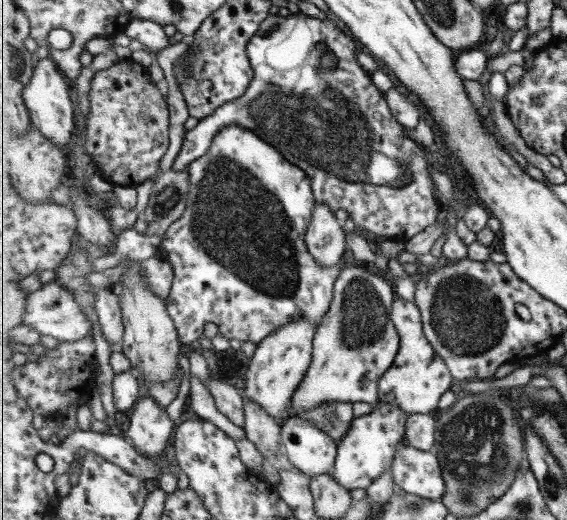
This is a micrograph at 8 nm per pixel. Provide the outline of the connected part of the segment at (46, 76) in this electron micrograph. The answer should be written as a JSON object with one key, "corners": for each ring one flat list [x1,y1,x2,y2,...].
{"corners":[[42,53,42,58,37,58,34,75,32,79,26,83,24,87,24,102,30,112,31,122,46,137,52,139,58,147,64,148,74,132,74,102,70,98,70,88,62,76,62,72,56,70,54,59,50,60,50,56]]}

